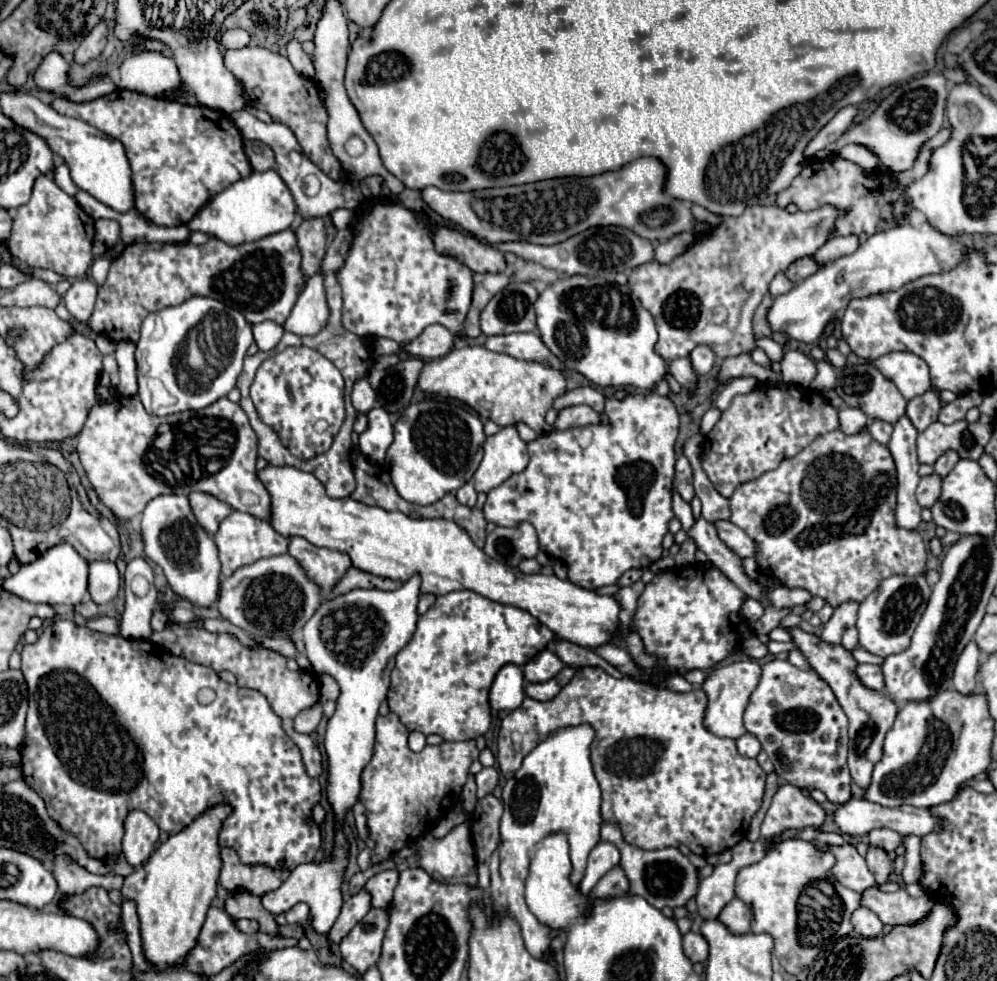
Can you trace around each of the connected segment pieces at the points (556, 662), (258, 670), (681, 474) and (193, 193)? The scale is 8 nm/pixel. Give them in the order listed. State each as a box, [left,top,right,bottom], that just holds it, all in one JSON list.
[[524,650,564,682],[150,622,322,778],[674,456,694,502],[52,88,252,226]]

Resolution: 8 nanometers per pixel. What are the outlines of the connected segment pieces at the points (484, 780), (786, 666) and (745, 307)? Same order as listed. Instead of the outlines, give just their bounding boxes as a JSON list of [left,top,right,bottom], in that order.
[[476,768,498,798],[744,660,852,804],[628,204,844,362]]

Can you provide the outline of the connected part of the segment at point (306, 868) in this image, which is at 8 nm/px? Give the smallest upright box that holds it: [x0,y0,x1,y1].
[260,834,348,934]

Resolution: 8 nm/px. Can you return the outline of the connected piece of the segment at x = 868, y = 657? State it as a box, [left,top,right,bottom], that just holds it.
[852,648,884,664]

